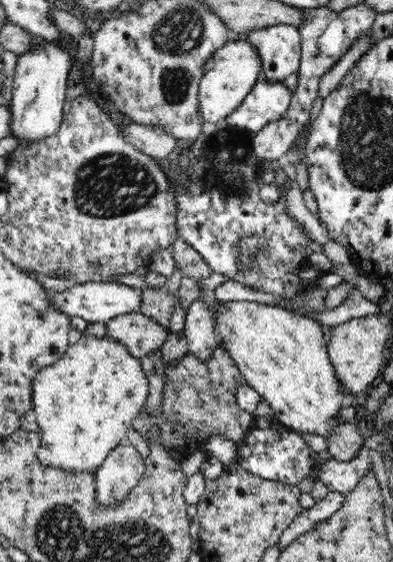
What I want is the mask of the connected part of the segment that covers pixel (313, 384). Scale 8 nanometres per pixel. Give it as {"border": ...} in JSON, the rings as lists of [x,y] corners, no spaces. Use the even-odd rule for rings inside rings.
{"border":[[[232,301],[232,302],[218,302],[221,305],[221,315],[217,319],[218,330],[216,334],[218,335],[218,340],[224,341],[227,351],[230,352],[230,356],[236,363],[236,366],[240,369],[243,374],[246,383],[251,386],[259,395],[269,403],[271,411],[275,419],[278,419],[287,429],[291,431],[299,432],[301,434],[308,433],[313,435],[321,435],[327,439],[330,435],[334,434],[334,431],[346,421],[341,418],[341,411],[346,406],[351,406],[351,396],[347,395],[342,383],[339,381],[338,375],[335,373],[334,364],[331,363],[329,352],[328,352],[328,340],[323,334],[322,325],[304,316],[294,315],[285,309],[281,309],[277,305],[267,305],[261,304],[259,302],[249,302],[249,301]]]}

